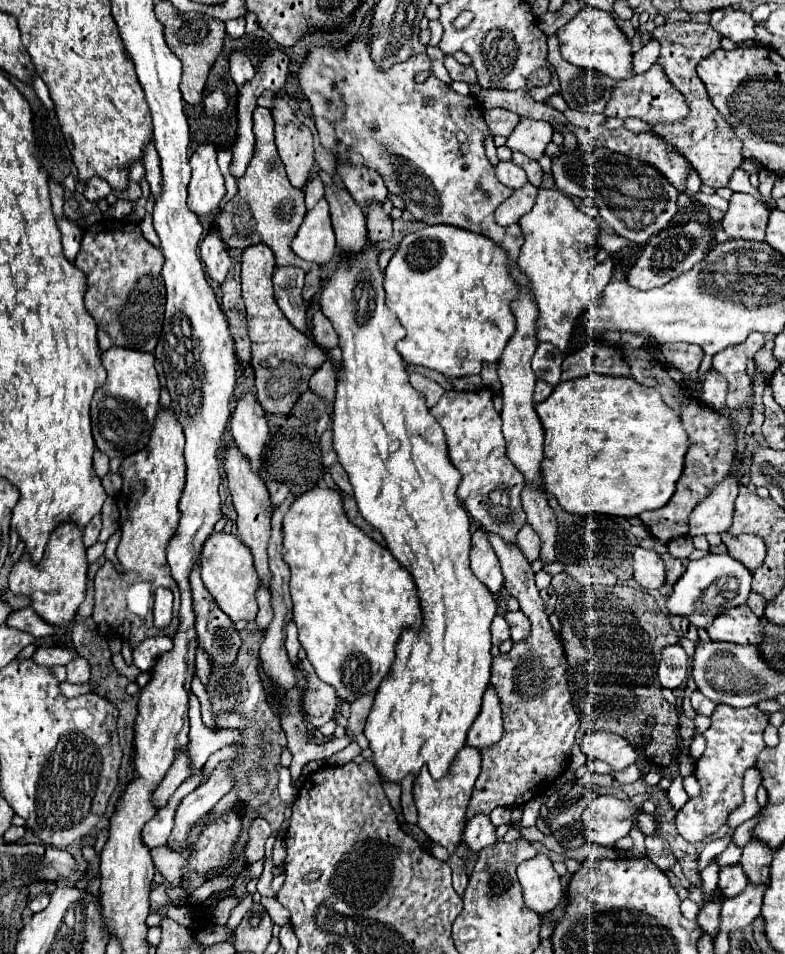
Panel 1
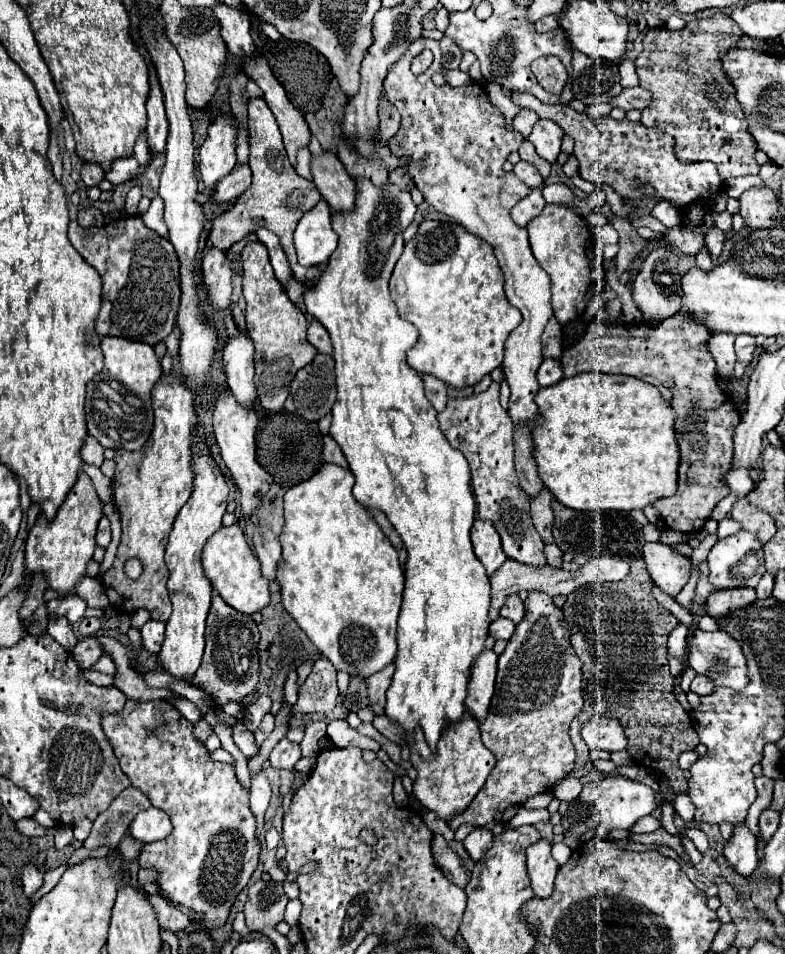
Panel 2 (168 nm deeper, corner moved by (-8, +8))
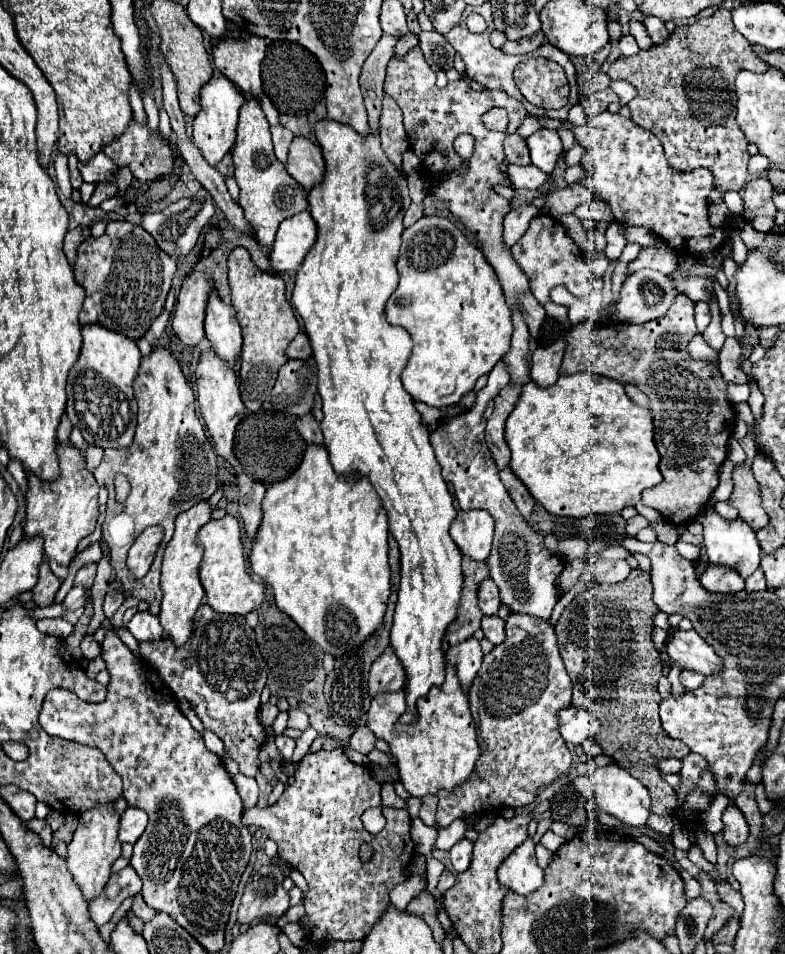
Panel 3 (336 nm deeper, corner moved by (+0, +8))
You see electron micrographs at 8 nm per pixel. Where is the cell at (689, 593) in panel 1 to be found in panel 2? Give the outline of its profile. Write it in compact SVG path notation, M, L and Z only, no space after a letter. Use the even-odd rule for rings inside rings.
M737 531L735 535L729 535L725 539L719 539L709 557L709 581L715 589L733 589L733 587L755 587L759 583L759 577L765 573L765 563L763 563L763 545L755 537L755 533L749 531Z

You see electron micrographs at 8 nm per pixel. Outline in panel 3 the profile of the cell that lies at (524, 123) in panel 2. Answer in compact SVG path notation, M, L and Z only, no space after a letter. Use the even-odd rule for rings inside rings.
M525 117L525 119L523 119L523 123L519 125L517 133L519 133L521 137L529 137L529 135L533 135L539 127L541 127L541 125L537 123L537 119L533 119L533 117Z

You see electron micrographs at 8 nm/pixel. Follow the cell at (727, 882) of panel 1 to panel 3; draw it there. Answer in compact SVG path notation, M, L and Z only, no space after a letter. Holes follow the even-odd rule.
M729 805L723 813L723 823L725 823L725 829L723 829L723 837L727 841L727 845L731 847L739 847L741 843L747 841L749 837L749 825L743 817L743 813L735 807L735 805Z

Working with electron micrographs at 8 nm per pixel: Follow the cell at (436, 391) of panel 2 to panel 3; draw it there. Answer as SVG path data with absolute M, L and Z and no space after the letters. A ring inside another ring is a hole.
M419 403L419 405L415 405L415 407L417 407L417 411L423 415L423 419L427 421L429 429L433 431L433 429L437 427L439 419L441 419L441 409L435 409L435 407L429 407L429 405L423 405L423 403Z

